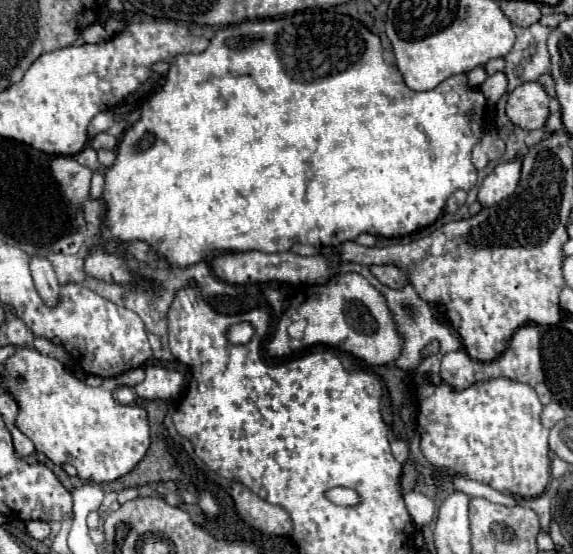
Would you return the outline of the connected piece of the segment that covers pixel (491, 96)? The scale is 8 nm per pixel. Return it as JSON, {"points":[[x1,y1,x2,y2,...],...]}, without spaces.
{"points":[[502,72,488,76,486,82,480,86,480,92,486,96,486,106,492,108,500,100,500,96,506,92,506,76]]}

